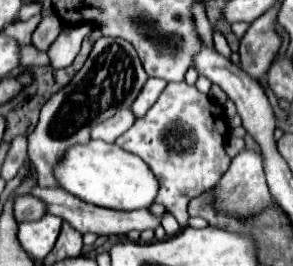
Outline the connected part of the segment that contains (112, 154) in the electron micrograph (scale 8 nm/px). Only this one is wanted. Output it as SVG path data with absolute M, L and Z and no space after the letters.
M90 140L88 144L70 146L62 158L52 168L56 182L66 192L102 208L116 210L136 210L150 208L156 194L158 182L152 170L146 166L142 158L120 150L116 144L106 144L104 140Z

